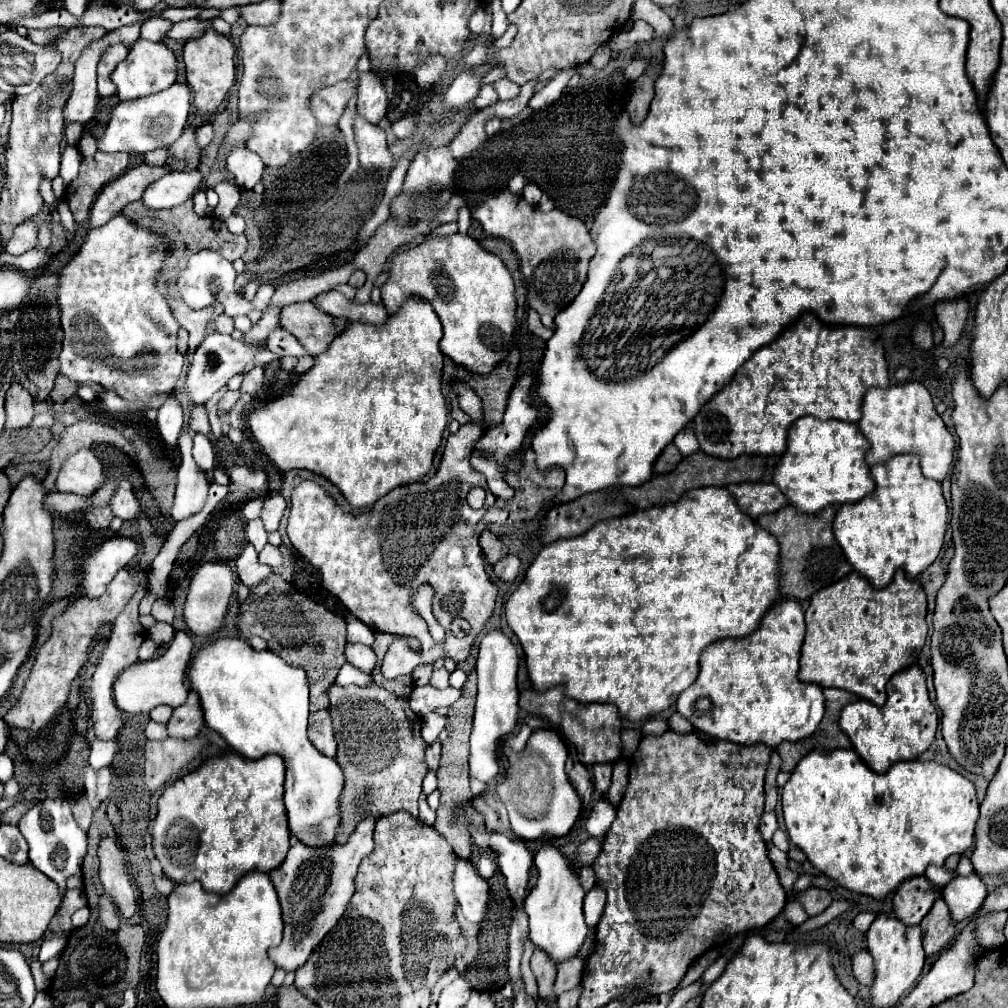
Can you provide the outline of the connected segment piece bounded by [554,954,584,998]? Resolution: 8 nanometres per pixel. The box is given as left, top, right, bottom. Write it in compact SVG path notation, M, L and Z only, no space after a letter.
M580 954L576 956L576 960L568 960L564 962L562 966L562 972L558 972L556 976L556 982L554 982L554 994L558 996L574 986L578 986L582 982L582 968L584 968L584 962L580 958Z

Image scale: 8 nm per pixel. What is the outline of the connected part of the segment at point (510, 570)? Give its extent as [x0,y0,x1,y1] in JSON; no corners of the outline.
[494,554,520,582]

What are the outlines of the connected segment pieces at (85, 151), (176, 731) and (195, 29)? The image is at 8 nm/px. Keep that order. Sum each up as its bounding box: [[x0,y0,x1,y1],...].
[[78,134,96,158],[168,692,204,740],[168,20,208,40]]

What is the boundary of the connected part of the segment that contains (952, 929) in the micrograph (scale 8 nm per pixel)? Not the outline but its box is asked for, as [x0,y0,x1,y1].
[920,898,956,956]

